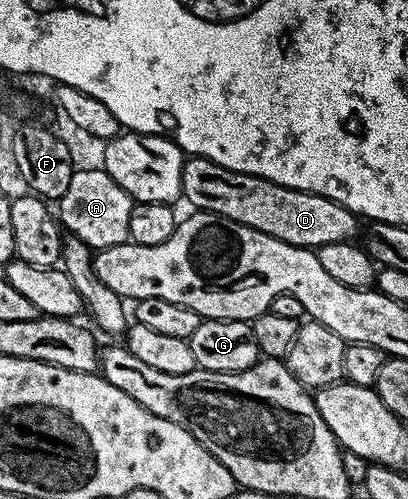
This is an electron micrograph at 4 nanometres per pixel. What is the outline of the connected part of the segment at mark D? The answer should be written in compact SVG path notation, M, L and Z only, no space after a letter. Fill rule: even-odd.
M190 156L186 160L181 197L189 200L194 210L243 223L255 231L263 231L263 235L298 245L301 249L316 251L327 243L353 241L359 233L358 214L323 195L283 187L243 171L231 171L205 157Z

